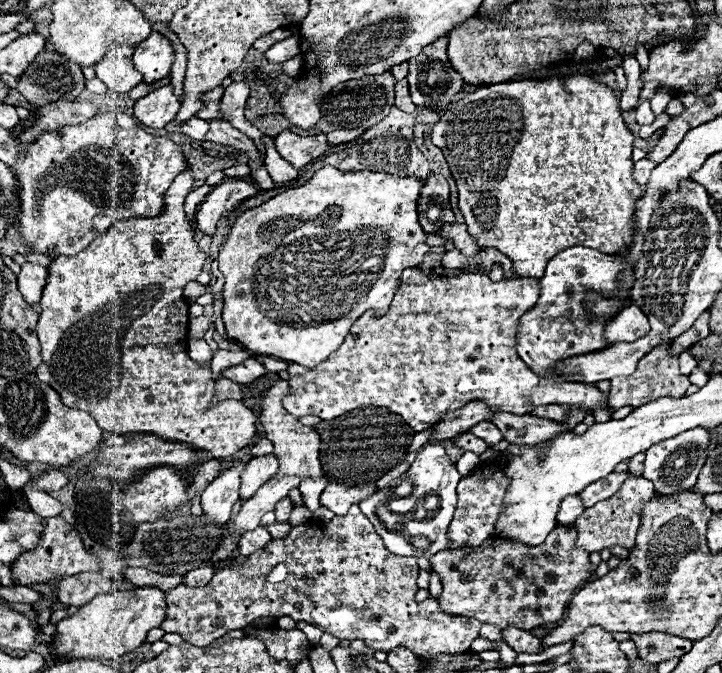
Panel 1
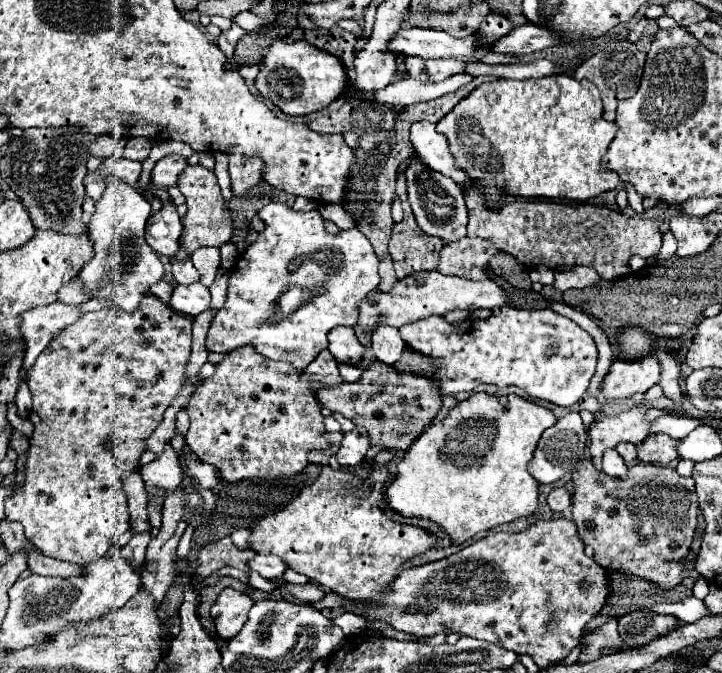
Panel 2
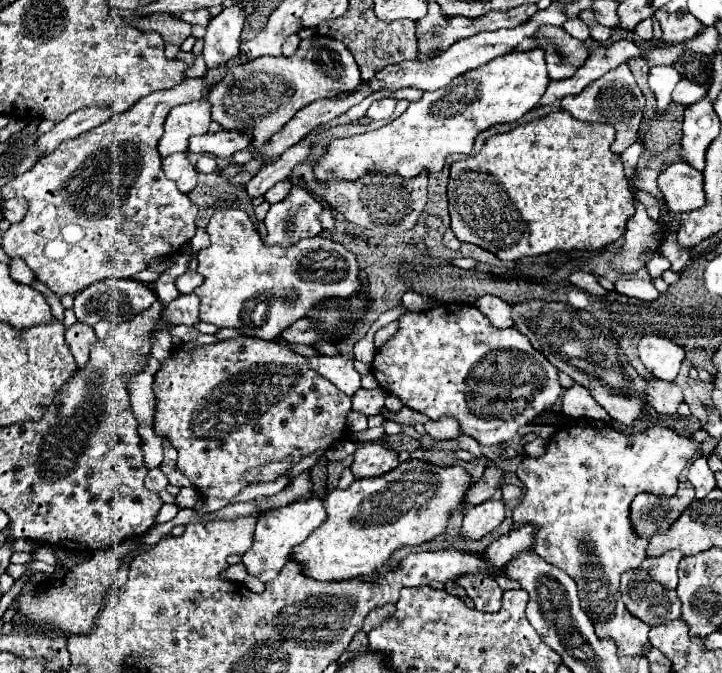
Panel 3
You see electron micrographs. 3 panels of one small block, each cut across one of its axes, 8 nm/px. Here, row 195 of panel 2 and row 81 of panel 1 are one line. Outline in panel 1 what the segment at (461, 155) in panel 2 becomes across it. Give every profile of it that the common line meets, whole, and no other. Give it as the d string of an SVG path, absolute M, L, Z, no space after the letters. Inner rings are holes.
M560 62L562 66L568 66L570 74L558 76L544 76L544 78L526 78L526 80L514 80L514 82L500 82L500 84L490 84L490 86L478 86L474 92L468 92L462 100L448 104L440 120L432 128L432 142L444 152L450 172L458 184L458 208L464 214L464 224L476 236L480 246L486 248L496 248L510 256L514 262L514 272L518 276L528 276L528 278L540 278L544 274L544 268L556 252L562 252L564 248L570 248L572 244L584 244L590 248L600 248L600 252L608 254L618 254L624 246L632 242L634 234L634 204L640 198L640 192L644 188L632 178L632 142L634 136L626 128L622 120L622 112L618 108L618 96L614 90L606 84L600 84L590 72L578 72L572 70L576 68L574 62Z

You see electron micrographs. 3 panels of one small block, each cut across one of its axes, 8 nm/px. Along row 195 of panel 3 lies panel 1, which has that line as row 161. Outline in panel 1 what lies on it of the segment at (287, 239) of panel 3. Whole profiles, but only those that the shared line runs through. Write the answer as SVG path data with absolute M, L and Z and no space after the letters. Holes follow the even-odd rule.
M282 130L276 136L276 150L278 154L288 160L296 170L304 168L306 164L314 162L316 158L324 156L328 150L326 134L314 134L314 136L298 136L292 130Z

